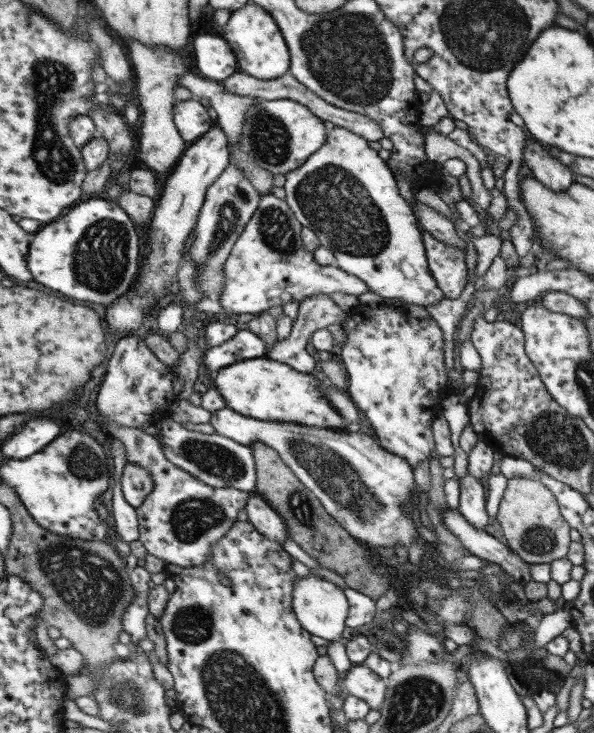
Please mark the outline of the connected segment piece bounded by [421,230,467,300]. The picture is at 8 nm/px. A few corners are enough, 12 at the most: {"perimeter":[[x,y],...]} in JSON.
{"perimeter":[[421,236],[428,270],[445,298],[467,284],[465,251]]}

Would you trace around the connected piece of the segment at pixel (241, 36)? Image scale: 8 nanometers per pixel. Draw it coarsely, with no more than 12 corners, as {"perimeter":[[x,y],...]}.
{"perimeter":[[247,2],[223,36],[238,71],[258,80],[288,73],[273,18]]}

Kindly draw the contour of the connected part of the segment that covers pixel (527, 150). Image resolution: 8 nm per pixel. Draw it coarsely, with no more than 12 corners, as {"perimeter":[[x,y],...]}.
{"perimeter":[[528,134],[522,162],[552,191],[573,182],[570,169]]}

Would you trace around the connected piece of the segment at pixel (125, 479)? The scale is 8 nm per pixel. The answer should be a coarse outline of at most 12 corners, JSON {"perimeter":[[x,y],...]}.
{"perimeter":[[126,461],[123,499],[137,509],[153,490],[150,472]]}

